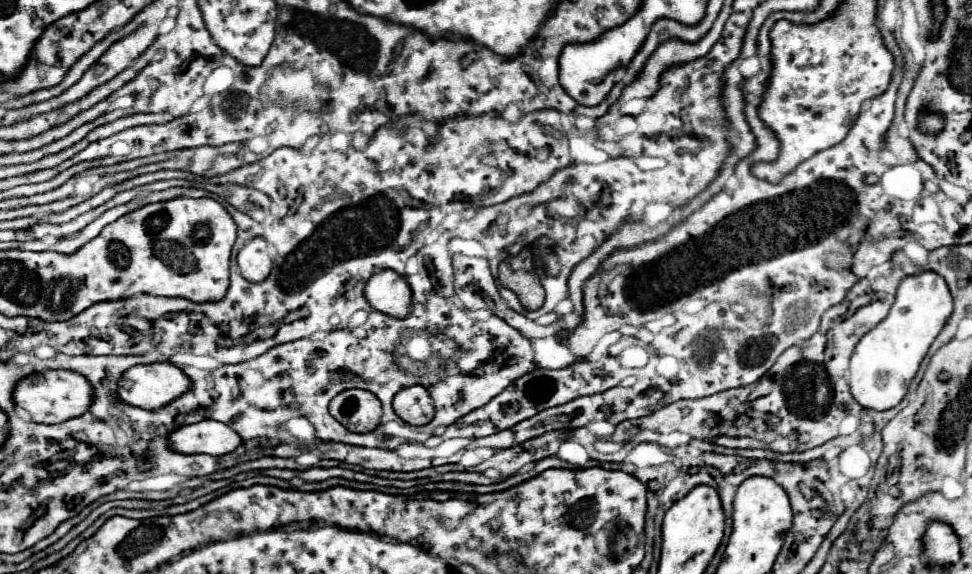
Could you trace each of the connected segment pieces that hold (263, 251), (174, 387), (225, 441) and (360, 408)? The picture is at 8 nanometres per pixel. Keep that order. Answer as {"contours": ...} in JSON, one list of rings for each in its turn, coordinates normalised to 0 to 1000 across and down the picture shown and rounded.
{"contours":[[[[267,411],[255,418],[251,425],[251,432],[245,439],[243,456],[245,456],[247,477],[253,488],[257,488],[257,491],[272,488],[278,477],[278,467],[280,467],[276,422],[272,415],[267,415]]],[[[173,631],[142,634],[123,655],[119,686],[128,704],[148,714],[163,714],[191,683],[193,672],[195,662],[191,662],[187,645]]],[[[208,732],[191,739],[173,756],[173,780],[183,791],[218,791],[230,794],[249,774],[247,760],[233,739],[222,732]]],[[[352,679],[340,700],[340,721],[360,753],[383,753],[393,725],[391,697],[379,679]]]]}

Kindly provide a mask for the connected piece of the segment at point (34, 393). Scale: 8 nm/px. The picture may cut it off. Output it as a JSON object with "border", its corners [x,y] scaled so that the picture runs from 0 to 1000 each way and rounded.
{"border":[[[45,645],[19,662],[12,693],[16,707],[25,711],[31,721],[33,735],[62,739],[76,725],[82,725],[88,718],[88,711],[93,711],[93,669],[88,669],[86,655],[80,655],[72,645]]]}

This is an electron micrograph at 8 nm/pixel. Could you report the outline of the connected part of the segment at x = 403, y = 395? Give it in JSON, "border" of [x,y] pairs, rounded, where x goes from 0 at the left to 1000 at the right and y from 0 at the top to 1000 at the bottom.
{"border":[[[420,672],[414,676],[405,697],[403,697],[405,718],[420,739],[432,742],[440,739],[447,728],[447,707],[442,697],[442,686],[434,672]]]}

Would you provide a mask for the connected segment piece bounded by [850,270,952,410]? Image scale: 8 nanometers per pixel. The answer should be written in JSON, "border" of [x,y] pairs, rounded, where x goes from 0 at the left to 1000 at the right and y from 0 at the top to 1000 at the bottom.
{"border":[[[951,470],[932,481],[924,498],[922,523],[914,551],[895,578],[891,578],[879,606],[874,624],[874,683],[879,697],[885,707],[897,714],[920,711],[932,690],[932,679],[944,648],[949,624],[971,571],[977,547],[979,512],[967,477]]]}

